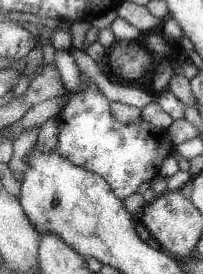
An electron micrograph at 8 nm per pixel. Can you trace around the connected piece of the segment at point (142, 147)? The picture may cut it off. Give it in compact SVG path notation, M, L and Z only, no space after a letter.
M86 77L79 93L69 94L69 101L58 120L59 153L77 167L101 175L123 201L137 194L143 183L149 183L159 175L161 163L172 155L176 146L168 130L159 129L145 119L135 125L115 119L113 103L97 83L92 83Z

